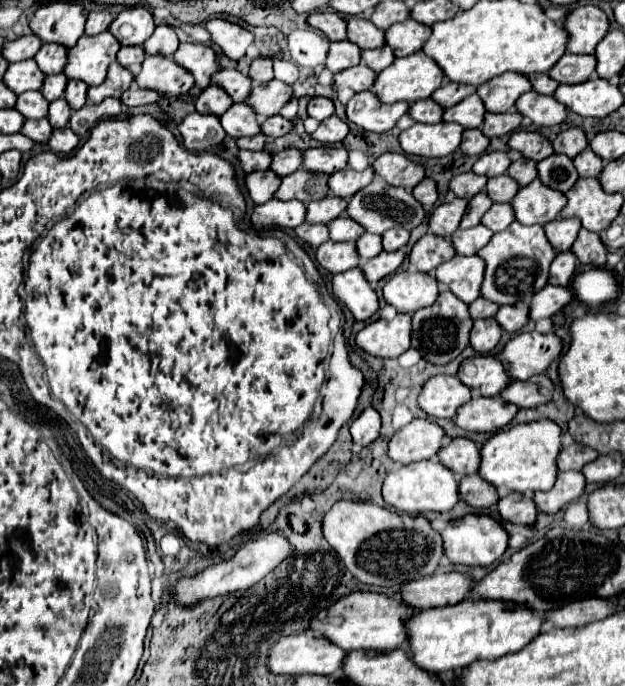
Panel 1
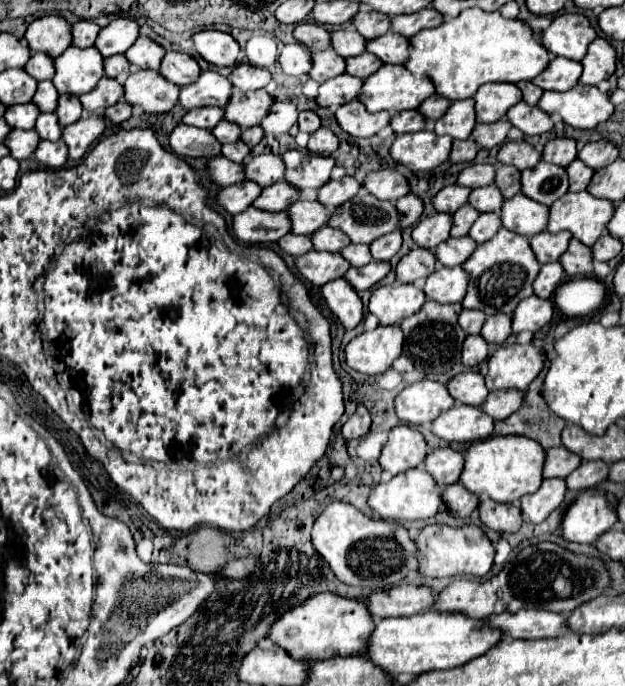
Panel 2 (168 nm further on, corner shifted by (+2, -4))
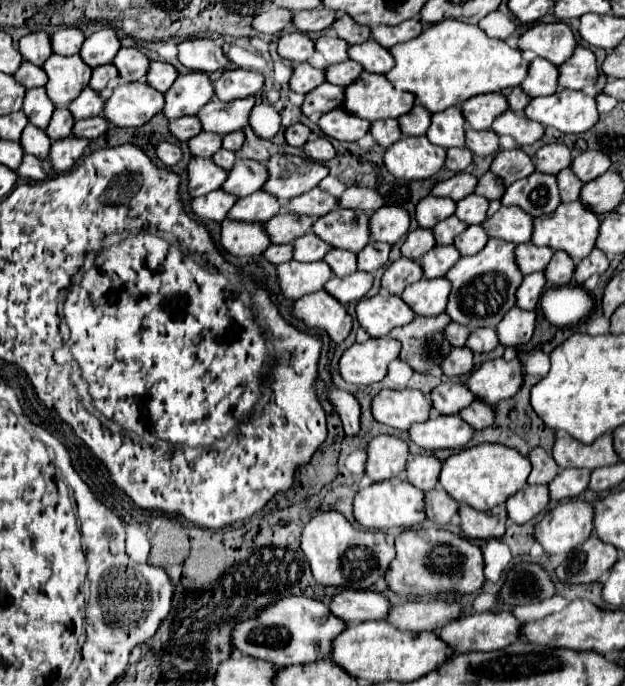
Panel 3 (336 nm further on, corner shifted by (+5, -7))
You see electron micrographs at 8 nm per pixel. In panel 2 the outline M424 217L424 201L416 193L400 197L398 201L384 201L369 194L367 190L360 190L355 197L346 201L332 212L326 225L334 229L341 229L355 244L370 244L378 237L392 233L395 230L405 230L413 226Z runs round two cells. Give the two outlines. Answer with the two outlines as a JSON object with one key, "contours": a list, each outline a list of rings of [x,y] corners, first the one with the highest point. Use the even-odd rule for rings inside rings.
{"contours":[[[[362,189],[335,209],[326,225],[341,229],[355,244],[370,244],[378,237],[400,230],[400,214],[396,202],[379,200]]],[[[409,192],[408,195],[400,197],[396,201],[396,209],[400,214],[400,230],[413,226],[424,217],[424,201],[416,193]]]]}

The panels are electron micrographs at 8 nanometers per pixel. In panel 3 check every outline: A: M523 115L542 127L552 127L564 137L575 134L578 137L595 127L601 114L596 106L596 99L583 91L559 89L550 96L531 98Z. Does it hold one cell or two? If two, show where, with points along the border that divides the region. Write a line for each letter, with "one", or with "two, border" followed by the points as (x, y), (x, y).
A: one

